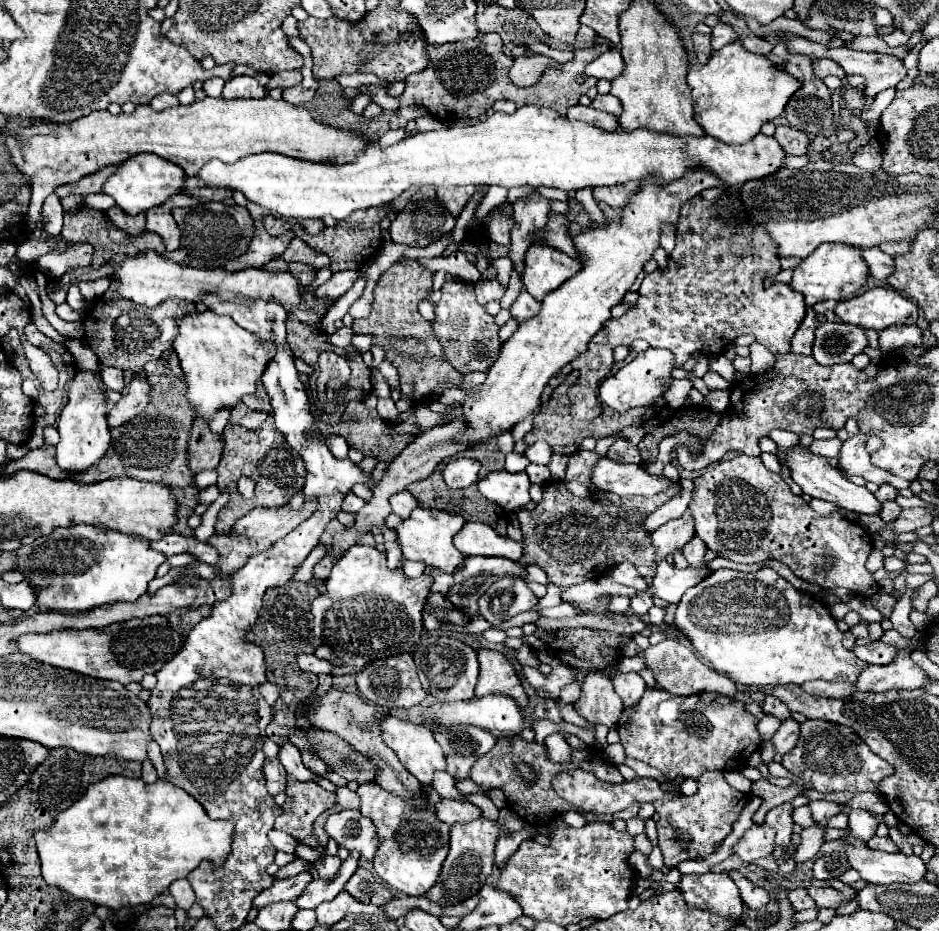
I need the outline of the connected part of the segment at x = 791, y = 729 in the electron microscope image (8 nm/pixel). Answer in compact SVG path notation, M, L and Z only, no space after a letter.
M788 720L786 724L782 724L776 734L772 736L772 746L776 754L786 754L790 752L790 748L794 748L794 744L798 742L798 722L796 720Z

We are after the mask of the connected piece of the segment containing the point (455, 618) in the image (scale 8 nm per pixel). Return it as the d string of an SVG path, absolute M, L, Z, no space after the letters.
M428 596L428 602L424 606L424 628L430 632L440 630L444 624L468 624L470 620L466 620L466 616L462 616L462 612L454 612L454 608L450 608L450 602L444 596Z

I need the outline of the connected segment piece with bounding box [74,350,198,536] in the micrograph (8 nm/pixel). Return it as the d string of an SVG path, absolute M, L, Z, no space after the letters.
M168 350L160 360L154 360L154 364L150 364L148 368L148 378L152 382L154 392L152 402L136 418L128 420L118 428L112 428L112 442L108 452L96 466L92 466L88 472L82 472L80 476L74 476L74 480L90 484L126 474L126 470L130 470L132 478L154 478L154 482L170 484L178 500L178 524L174 526L174 532L182 536L192 536L194 530L188 526L188 518L194 514L194 508L198 506L198 488L194 484L194 474L188 468L186 448L196 414L186 400L186 380L178 364L176 352Z

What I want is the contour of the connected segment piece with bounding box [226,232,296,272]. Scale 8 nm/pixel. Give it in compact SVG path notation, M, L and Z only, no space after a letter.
M254 232L248 250L242 256L234 258L230 264L226 264L226 270L234 272L242 268L262 268L266 262L280 258L294 236L296 236L294 232L286 232L282 236L268 236L268 232Z

